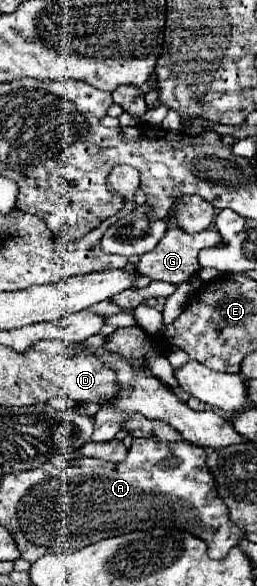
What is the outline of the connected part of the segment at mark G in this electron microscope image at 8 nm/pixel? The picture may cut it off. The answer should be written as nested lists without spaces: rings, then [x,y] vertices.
[[[170,226],[164,234],[164,238],[158,242],[158,246],[152,252],[146,252],[140,256],[140,262],[136,266],[136,272],[142,276],[148,276],[150,280],[160,280],[160,282],[170,282],[170,284],[182,284],[188,280],[192,274],[200,270],[198,264],[198,252],[204,248],[214,248],[220,246],[220,234],[212,230],[204,230],[200,234],[184,234],[178,226]]]

